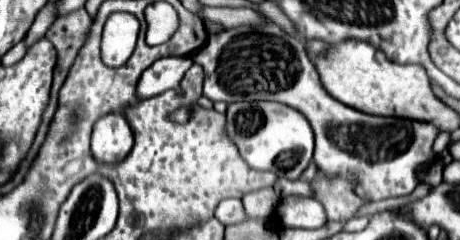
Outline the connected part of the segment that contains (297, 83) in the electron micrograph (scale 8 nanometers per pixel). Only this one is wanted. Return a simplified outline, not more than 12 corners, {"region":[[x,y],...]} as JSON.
{"region":[[268,21],[194,53],[210,101],[278,101],[314,163],[374,201],[408,195],[434,123],[330,97],[306,45]]}

